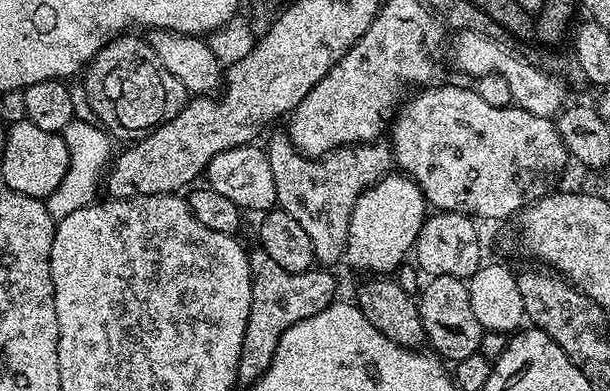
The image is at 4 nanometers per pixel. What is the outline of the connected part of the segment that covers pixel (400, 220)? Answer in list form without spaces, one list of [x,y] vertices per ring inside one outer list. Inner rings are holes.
[[[385,175],[373,187],[369,187],[357,199],[353,207],[353,215],[349,219],[349,239],[345,261],[355,269],[364,269],[367,275],[391,275],[400,265],[408,260],[409,254],[415,248],[415,236],[421,231],[425,218],[429,213],[429,206],[423,200],[423,193],[419,184],[406,175],[391,177]]]

